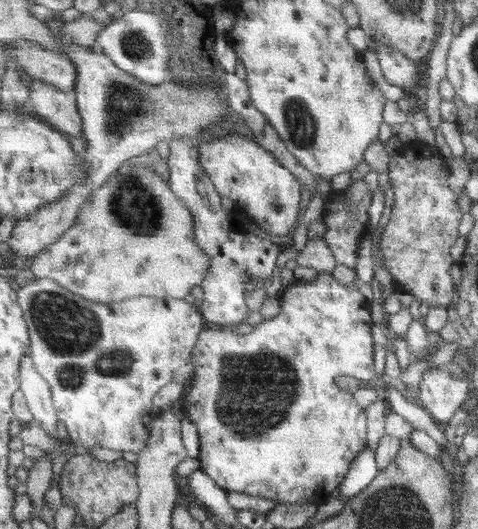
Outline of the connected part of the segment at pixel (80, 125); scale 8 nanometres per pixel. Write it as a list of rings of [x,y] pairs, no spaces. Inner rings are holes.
[[[38,79],[32,80],[30,94],[33,98],[30,108],[34,112],[39,113],[57,130],[85,138],[83,116],[77,99],[70,98],[58,87]]]

